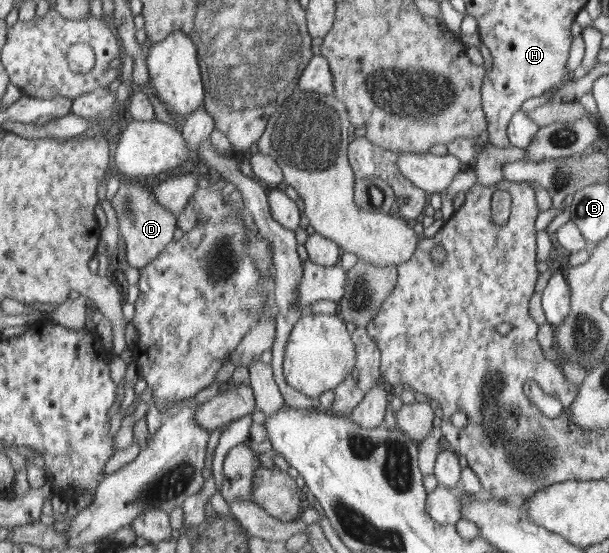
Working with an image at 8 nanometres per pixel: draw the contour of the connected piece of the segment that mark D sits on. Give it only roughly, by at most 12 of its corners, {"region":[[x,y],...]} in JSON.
{"region":[[122,177],[110,201],[127,262],[144,269],[172,243],[176,215]]}

